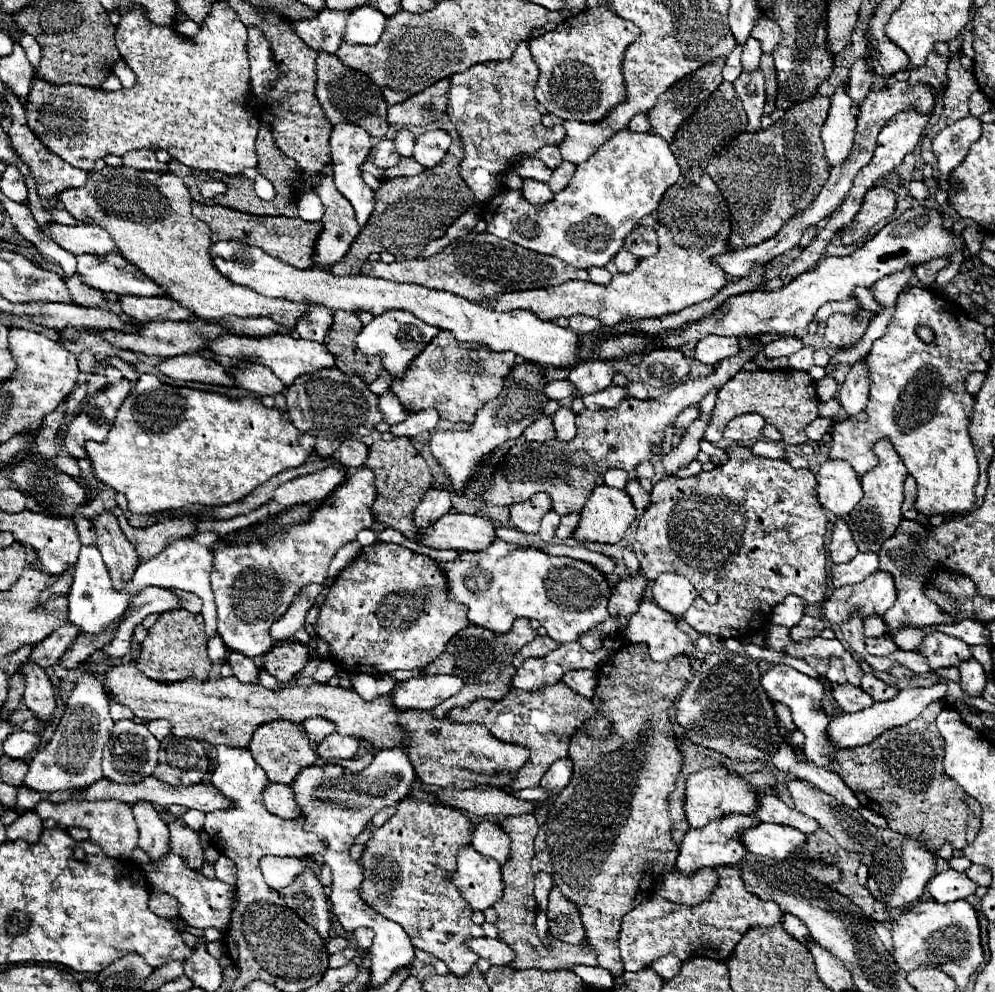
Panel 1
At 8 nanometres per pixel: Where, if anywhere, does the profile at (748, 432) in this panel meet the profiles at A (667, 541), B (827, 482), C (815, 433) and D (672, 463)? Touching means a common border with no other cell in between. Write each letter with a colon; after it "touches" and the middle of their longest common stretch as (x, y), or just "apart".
A: touches (741, 444)
B: apart
C: apart
D: apart

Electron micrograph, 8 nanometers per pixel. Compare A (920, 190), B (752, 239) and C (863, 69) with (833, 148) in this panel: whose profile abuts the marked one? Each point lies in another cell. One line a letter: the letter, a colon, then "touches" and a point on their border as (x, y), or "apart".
A: apart
B: touches (821, 138)
C: touches (850, 98)

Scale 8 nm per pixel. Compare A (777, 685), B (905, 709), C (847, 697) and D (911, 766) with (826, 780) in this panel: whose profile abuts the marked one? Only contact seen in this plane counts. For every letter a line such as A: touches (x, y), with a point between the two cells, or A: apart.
A: touches (765, 690)
B: apart
C: apart
D: touches (847, 786)

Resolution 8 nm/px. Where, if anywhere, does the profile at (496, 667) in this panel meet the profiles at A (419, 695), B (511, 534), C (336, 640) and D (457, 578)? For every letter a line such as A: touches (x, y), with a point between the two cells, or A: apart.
A: touches (446, 674)
B: apart
C: touches (446, 646)
D: touches (496, 631)

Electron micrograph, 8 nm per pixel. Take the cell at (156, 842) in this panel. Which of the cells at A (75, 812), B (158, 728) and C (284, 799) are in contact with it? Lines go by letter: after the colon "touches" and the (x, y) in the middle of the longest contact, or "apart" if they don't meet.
A: touches (136, 824)
B: apart
C: apart

